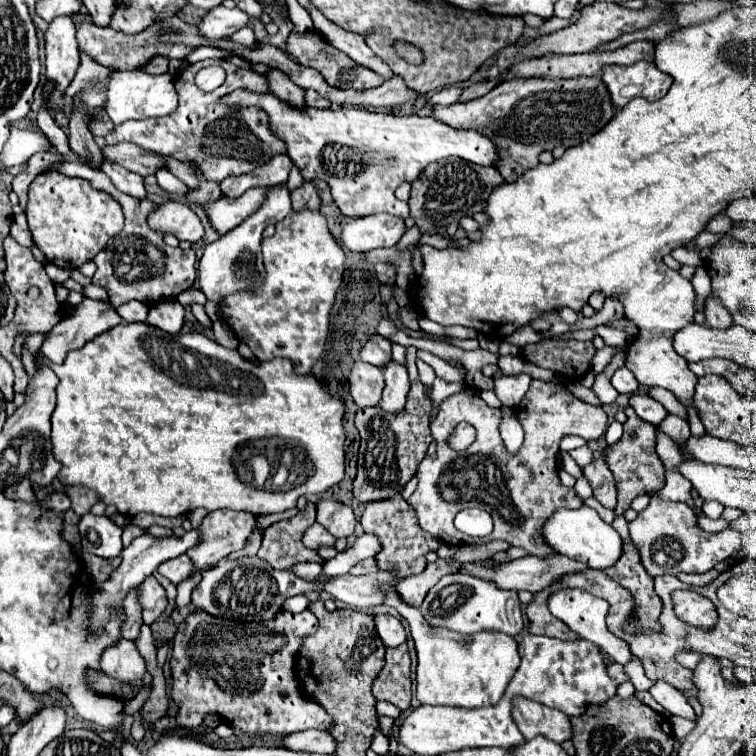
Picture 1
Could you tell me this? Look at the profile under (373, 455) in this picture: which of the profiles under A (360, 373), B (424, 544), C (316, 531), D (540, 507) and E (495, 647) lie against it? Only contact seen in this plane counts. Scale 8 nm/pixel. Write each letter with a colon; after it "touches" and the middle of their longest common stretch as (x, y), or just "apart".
A: touches (369, 406)
B: touches (383, 499)
C: apart
D: touches (430, 432)
E: apart

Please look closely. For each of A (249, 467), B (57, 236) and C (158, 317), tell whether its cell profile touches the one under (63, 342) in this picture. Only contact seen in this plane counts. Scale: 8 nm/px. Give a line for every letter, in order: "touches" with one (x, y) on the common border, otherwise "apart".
A: touches (84, 343)
B: apart
C: apart

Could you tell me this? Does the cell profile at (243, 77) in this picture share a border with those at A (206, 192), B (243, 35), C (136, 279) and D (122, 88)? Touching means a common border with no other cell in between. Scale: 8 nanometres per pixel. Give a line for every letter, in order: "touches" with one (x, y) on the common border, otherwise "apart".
A: touches (207, 178)
B: apart
C: apart
D: touches (156, 116)

